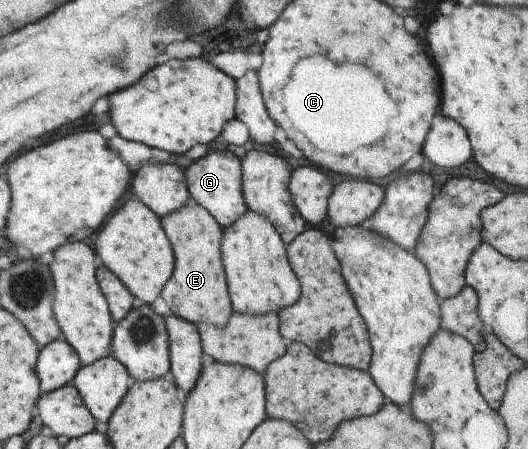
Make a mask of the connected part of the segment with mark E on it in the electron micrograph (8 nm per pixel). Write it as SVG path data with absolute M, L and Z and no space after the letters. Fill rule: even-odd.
M193 198L162 218L163 231L175 255L175 269L161 297L175 316L193 324L209 323L225 327L233 312L228 283L221 263L221 237L223 230L213 216Z

